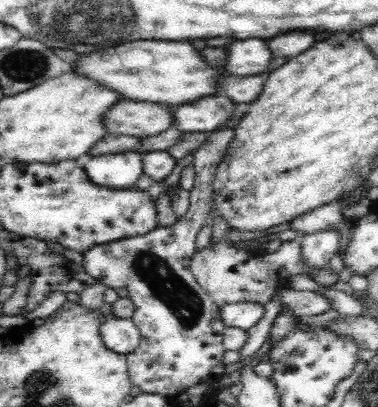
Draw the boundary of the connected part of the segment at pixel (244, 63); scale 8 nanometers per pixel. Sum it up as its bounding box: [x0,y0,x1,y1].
[225,39,273,76]

